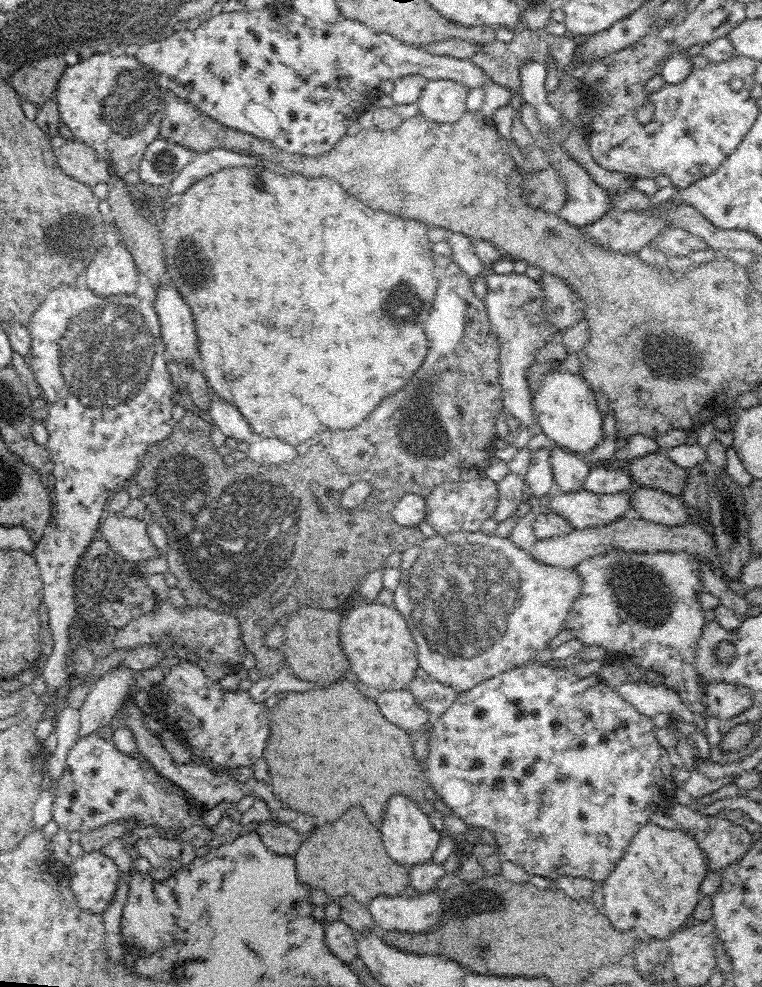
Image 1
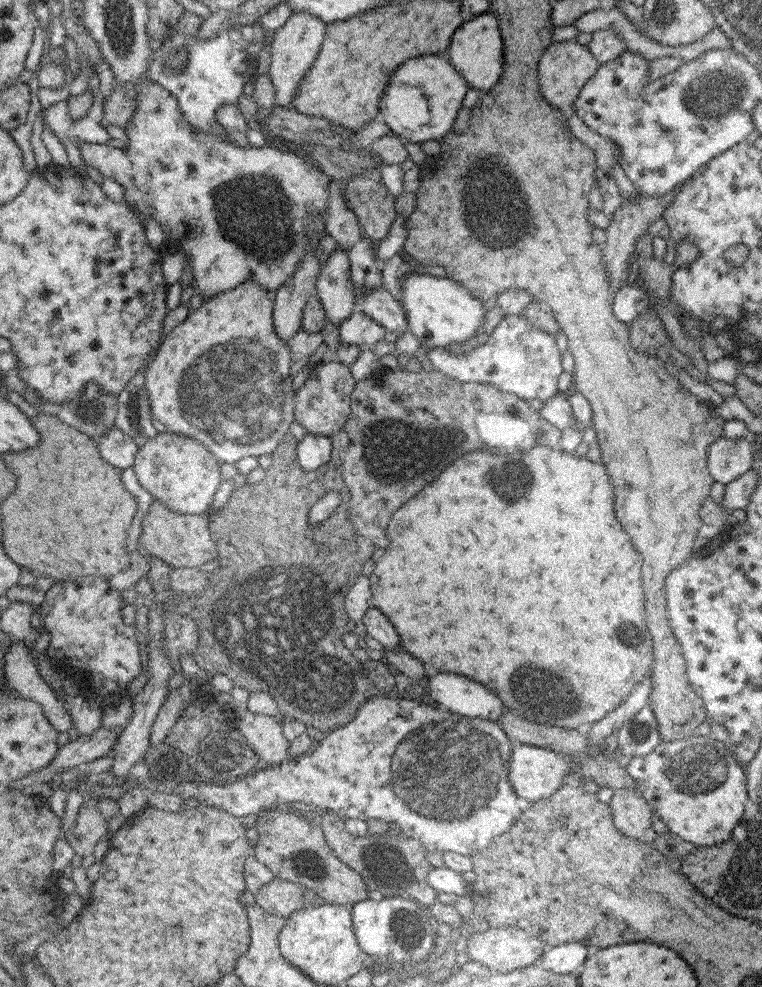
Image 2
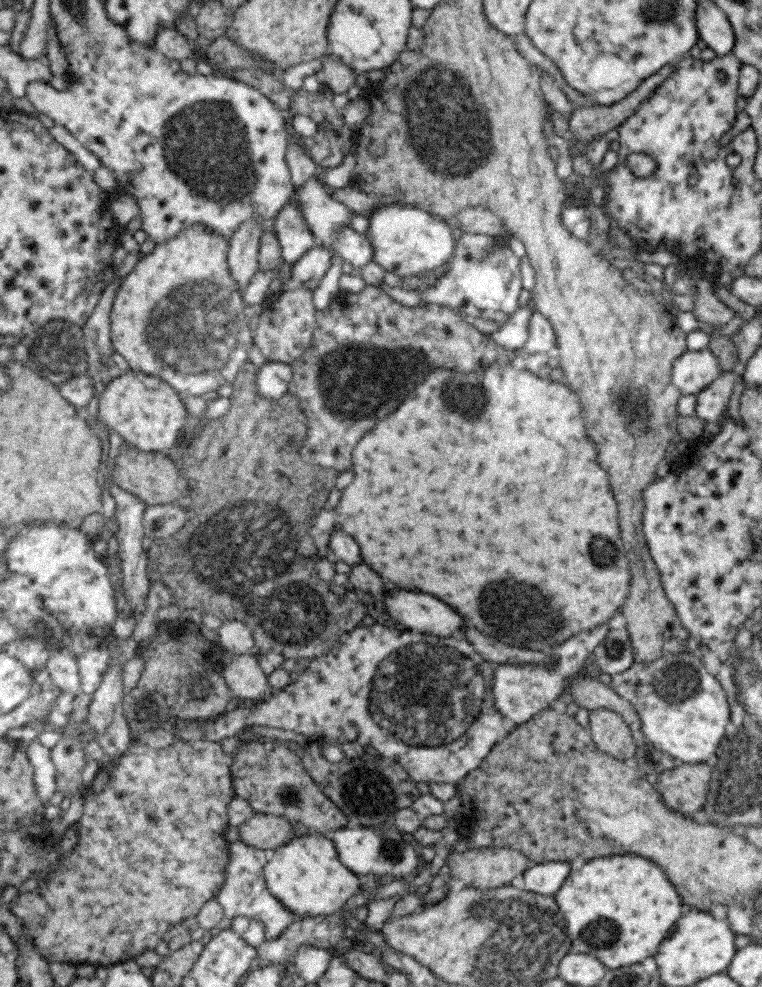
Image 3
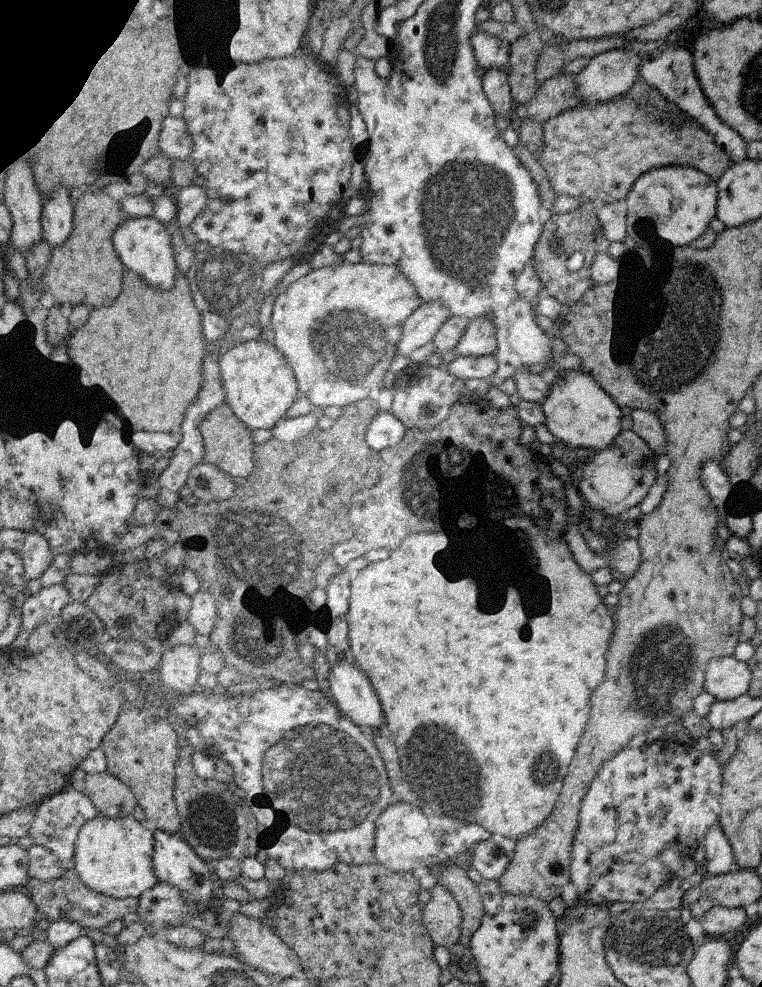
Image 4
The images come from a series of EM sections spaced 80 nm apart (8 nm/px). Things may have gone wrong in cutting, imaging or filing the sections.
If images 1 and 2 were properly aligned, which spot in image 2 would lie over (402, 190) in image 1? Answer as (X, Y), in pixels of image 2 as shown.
(634, 489)

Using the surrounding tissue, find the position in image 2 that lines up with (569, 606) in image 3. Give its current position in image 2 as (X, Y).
(595, 689)

